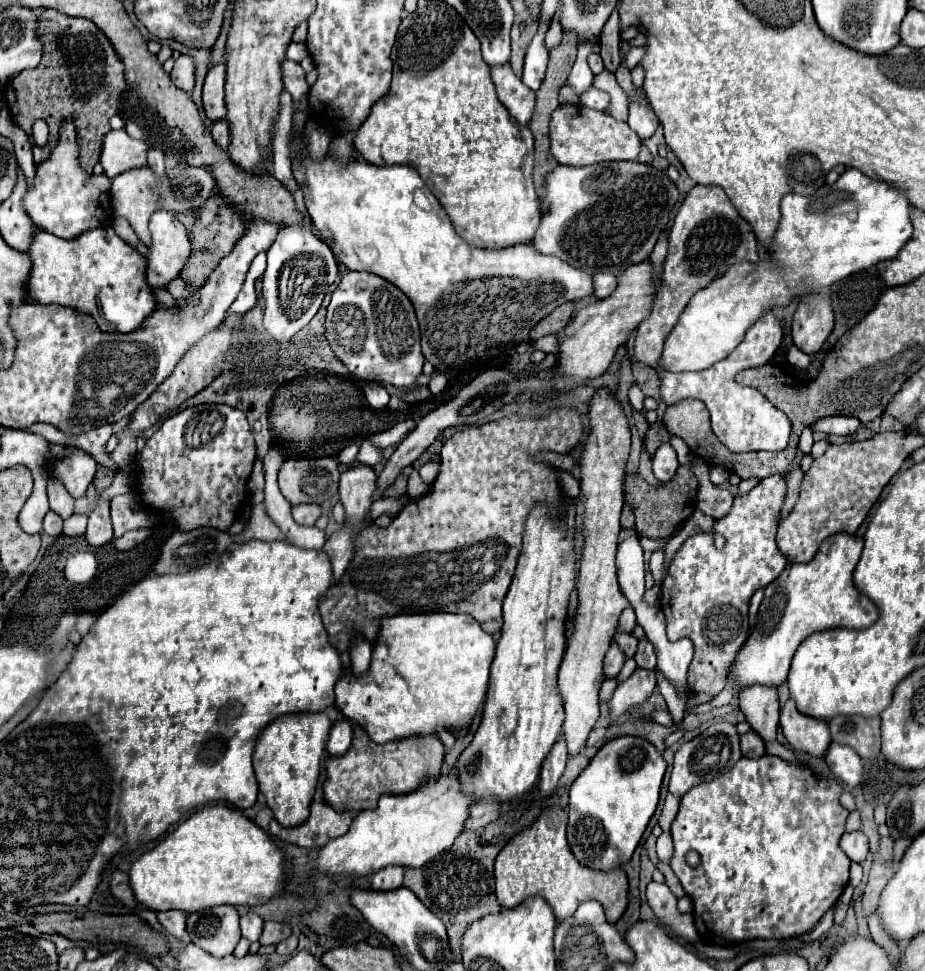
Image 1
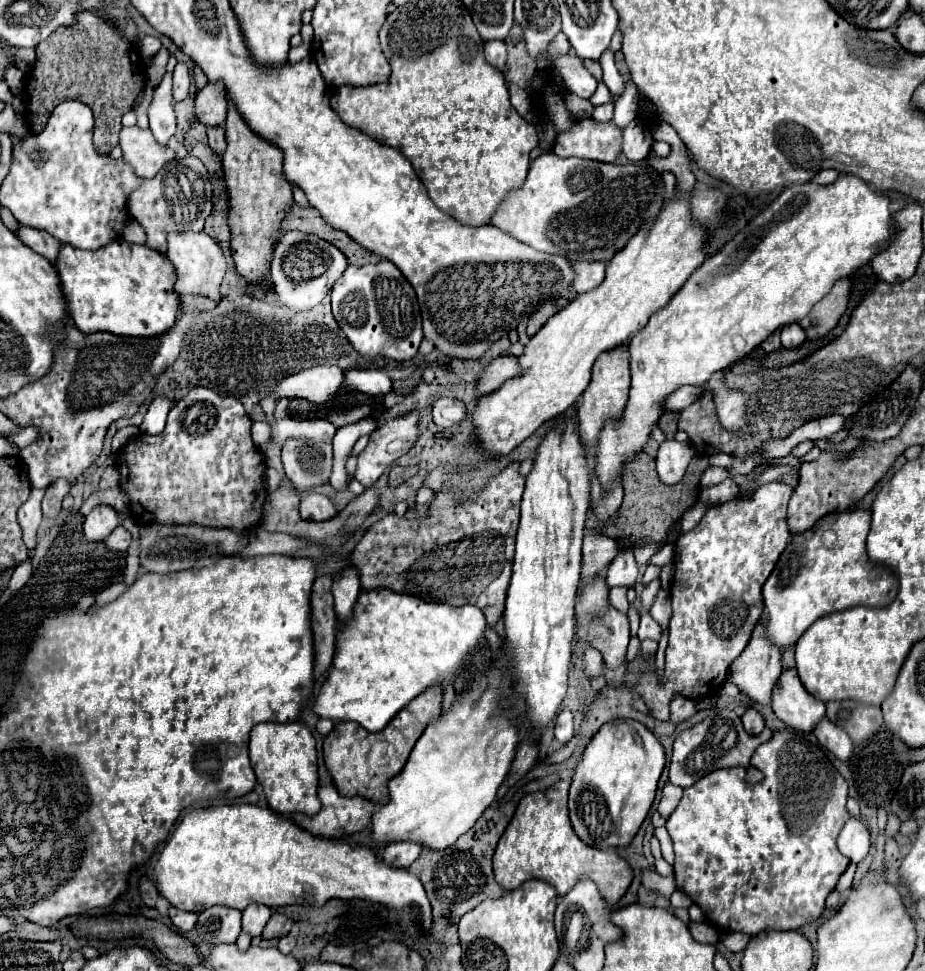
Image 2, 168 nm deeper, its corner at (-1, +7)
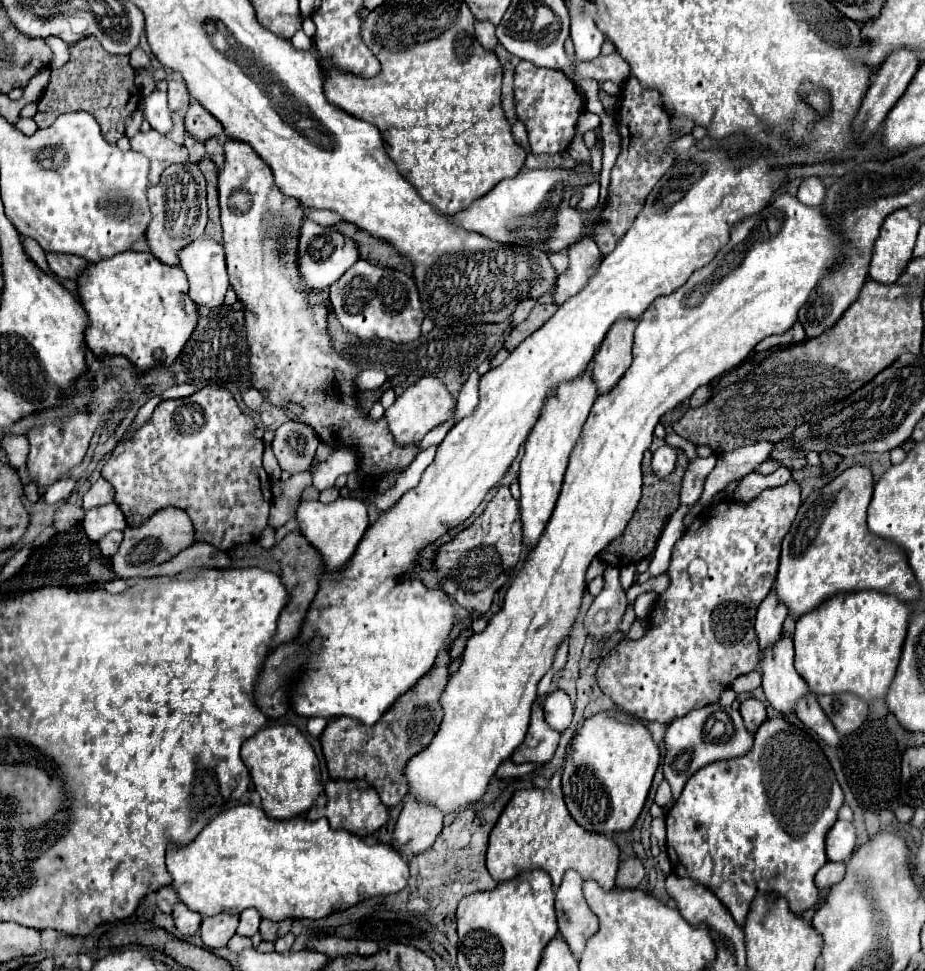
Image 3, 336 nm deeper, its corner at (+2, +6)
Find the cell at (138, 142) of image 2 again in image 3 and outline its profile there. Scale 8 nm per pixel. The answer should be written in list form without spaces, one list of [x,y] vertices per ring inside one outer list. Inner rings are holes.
[[[149,130],[149,132],[137,132],[131,140],[131,148],[135,152],[141,152],[149,158],[151,168],[149,168],[149,184],[157,184],[161,172],[175,164],[175,162],[185,162],[187,160],[187,150],[185,146],[179,146],[171,142],[167,136]]]

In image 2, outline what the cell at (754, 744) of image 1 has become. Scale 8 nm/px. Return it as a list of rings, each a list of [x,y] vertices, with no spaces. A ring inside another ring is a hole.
[[[750,707],[744,715],[742,715],[742,723],[744,723],[744,729],[750,733],[750,735],[758,735],[762,733],[764,729],[764,715],[760,711],[756,711],[754,707]]]

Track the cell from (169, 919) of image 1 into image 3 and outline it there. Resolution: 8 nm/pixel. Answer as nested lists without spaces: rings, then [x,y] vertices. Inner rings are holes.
[[[175,904],[173,908],[173,920],[175,920],[175,926],[177,930],[183,934],[183,936],[193,936],[199,926],[201,926],[201,916],[197,912],[191,912],[189,908],[185,908],[185,904]]]

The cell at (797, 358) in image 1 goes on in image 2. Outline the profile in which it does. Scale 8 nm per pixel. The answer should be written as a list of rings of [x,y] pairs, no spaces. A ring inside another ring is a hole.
[[[798,323],[788,325],[788,327],[782,329],[782,345],[784,347],[798,347],[798,345],[804,343],[804,339],[806,339],[804,329]]]

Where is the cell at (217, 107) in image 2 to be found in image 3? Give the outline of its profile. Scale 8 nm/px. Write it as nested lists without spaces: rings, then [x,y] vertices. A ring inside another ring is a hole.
[[[189,104],[189,110],[185,114],[185,130],[205,142],[213,136],[221,136],[223,134],[223,124],[219,120],[215,120],[213,114],[209,114],[201,104]]]

